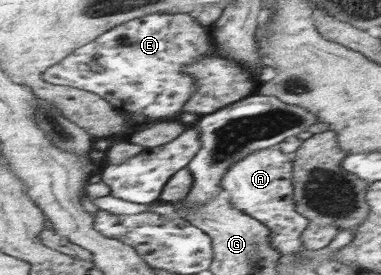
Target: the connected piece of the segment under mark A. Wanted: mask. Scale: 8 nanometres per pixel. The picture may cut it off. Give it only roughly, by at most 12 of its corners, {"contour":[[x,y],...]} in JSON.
{"contour":[[257,150],[225,172],[237,209],[272,229],[281,258],[308,259],[342,249],[307,250],[310,221],[296,210],[292,155]]}

